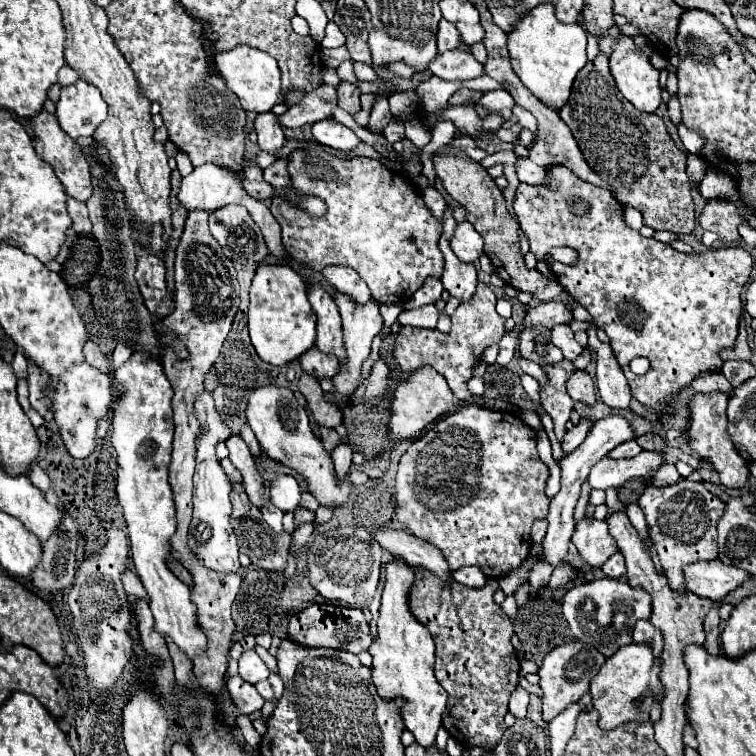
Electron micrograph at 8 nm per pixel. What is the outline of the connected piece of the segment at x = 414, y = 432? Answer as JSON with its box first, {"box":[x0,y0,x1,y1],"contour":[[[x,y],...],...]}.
{"box":[389,367,463,441],"contour":[[[421,367],[417,371],[413,371],[413,375],[409,379],[405,379],[395,389],[395,399],[393,399],[393,405],[391,405],[391,421],[389,421],[391,437],[395,441],[405,441],[405,439],[411,439],[411,437],[419,437],[421,431],[429,423],[437,421],[441,415],[445,417],[445,415],[453,413],[459,405],[463,405],[463,403],[457,401],[457,397],[451,393],[443,375],[433,371],[431,367]]]}

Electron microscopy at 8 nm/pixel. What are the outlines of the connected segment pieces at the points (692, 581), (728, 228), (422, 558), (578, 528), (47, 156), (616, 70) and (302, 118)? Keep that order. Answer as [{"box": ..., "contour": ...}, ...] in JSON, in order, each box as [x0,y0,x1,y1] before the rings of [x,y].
[{"box":[683,561,751,601],"contour":[[[721,561],[693,563],[685,567],[683,573],[691,593],[699,597],[709,597],[713,601],[721,601],[731,591],[751,579],[751,573],[733,565],[725,565]]]},{"box":[699,199,749,243],"contour":[[[713,199],[707,201],[699,225],[705,231],[715,231],[723,243],[737,243],[741,239],[739,225],[747,225],[749,221],[737,211],[735,203],[729,203],[729,199]]]},{"box":[375,529,453,583],"contour":[[[383,529],[375,533],[375,539],[383,549],[387,549],[391,555],[403,557],[409,565],[433,571],[439,579],[445,579],[447,583],[453,581],[451,571],[447,567],[447,559],[441,557],[441,551],[417,539],[415,535],[405,531],[395,531],[395,529]]]},{"box":[571,517,617,569],"contour":[[[585,517],[577,521],[571,541],[575,543],[581,559],[595,569],[601,567],[613,555],[613,551],[617,551],[615,539],[607,531],[607,523],[597,519]]]},{"box":[31,109,91,201],"contour":[[[45,109],[31,119],[31,125],[33,125],[33,131],[35,131],[35,151],[37,151],[37,155],[43,161],[49,161],[55,175],[65,185],[65,189],[71,197],[75,197],[79,201],[87,201],[87,197],[91,195],[91,177],[89,177],[89,163],[83,157],[79,145],[73,139],[69,139],[69,135],[65,135],[65,131],[61,131],[55,115],[47,113]]]},{"box":[609,35,661,113],"contour":[[[623,35],[617,39],[609,57],[611,73],[619,91],[643,113],[655,113],[661,105],[659,71],[633,45],[633,39]]]},{"box":[277,85,337,127],"contour":[[[321,85],[313,93],[307,93],[307,97],[303,97],[297,105],[287,109],[287,113],[279,115],[277,119],[283,127],[303,127],[329,119],[335,109],[337,109],[337,87]]]}]

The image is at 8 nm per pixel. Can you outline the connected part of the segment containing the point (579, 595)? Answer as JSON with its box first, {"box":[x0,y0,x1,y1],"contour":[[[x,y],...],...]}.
{"box":[563,579,651,657],"contour":[[[595,579],[571,587],[563,597],[563,615],[571,627],[571,633],[597,647],[605,657],[611,657],[619,647],[631,643],[631,629],[639,619],[649,619],[651,599],[645,591],[629,587],[623,579]]]}

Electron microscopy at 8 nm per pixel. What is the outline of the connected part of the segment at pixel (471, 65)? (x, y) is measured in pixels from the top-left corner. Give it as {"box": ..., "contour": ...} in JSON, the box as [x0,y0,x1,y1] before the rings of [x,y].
{"box":[429,49,483,81],"contour":[[[463,49],[439,53],[435,61],[431,61],[429,69],[433,71],[433,75],[445,81],[465,81],[483,75],[483,69],[477,67],[475,57],[471,53],[465,53]]]}

